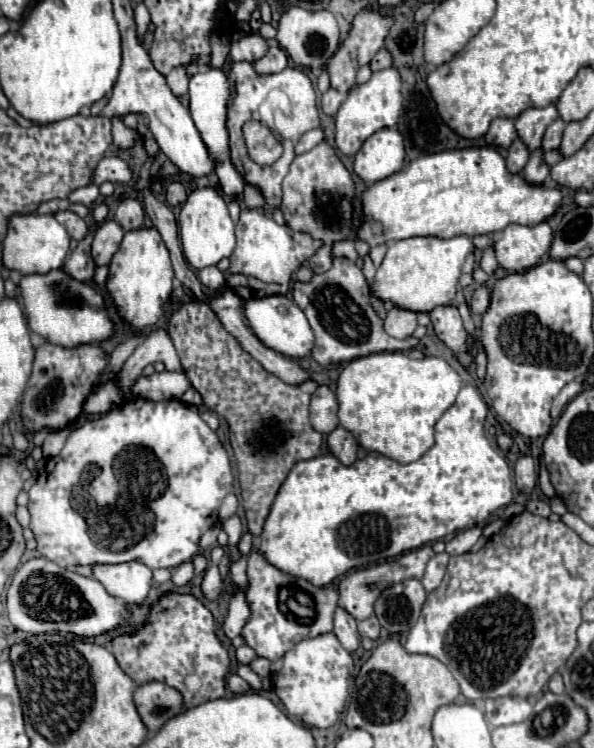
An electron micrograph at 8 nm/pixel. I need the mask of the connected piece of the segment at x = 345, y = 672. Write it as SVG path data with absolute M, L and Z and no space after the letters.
M322 634L306 638L290 652L286 652L274 670L274 692L282 700L288 714L314 728L330 728L342 714L348 700L348 678L352 668L352 656L338 644L338 638Z

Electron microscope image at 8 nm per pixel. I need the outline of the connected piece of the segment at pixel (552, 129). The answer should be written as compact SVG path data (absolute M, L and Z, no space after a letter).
M560 118L554 120L554 122L546 128L546 132L544 132L544 140L542 140L542 148L544 148L544 152L548 152L548 150L556 150L556 148L560 146L564 128L566 128L566 122L560 120Z

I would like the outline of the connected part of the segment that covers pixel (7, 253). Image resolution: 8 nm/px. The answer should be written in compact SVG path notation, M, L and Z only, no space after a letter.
M14 214L8 220L8 230L2 240L2 262L8 270L18 270L26 274L46 274L64 264L70 250L70 236L62 224L56 222L52 214Z

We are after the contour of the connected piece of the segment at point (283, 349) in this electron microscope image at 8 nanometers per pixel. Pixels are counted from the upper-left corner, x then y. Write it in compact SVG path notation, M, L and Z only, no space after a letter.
M266 296L266 298L256 298L256 300L246 300L244 302L244 316L248 320L250 330L258 336L258 340L284 354L290 358L302 358L306 354L310 354L312 346L314 346L314 334L312 328L304 316L304 312L286 296Z

